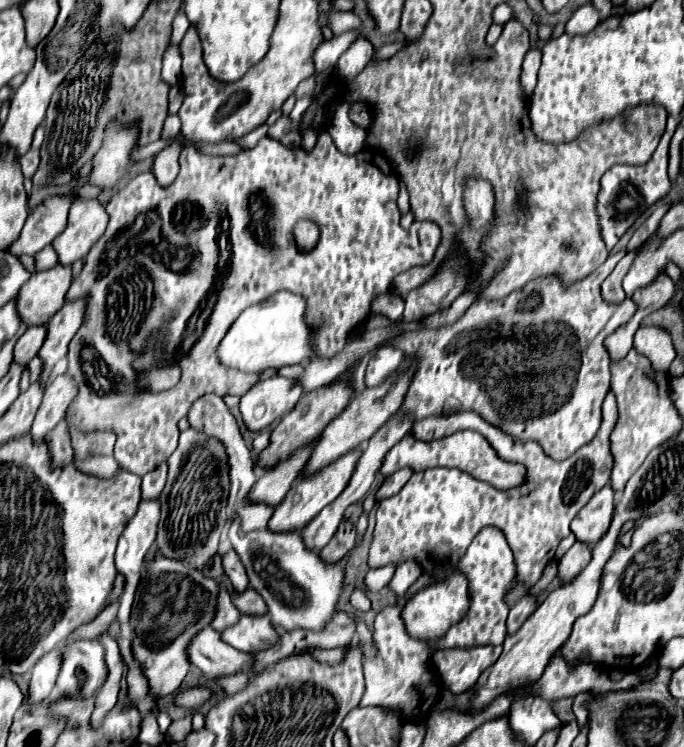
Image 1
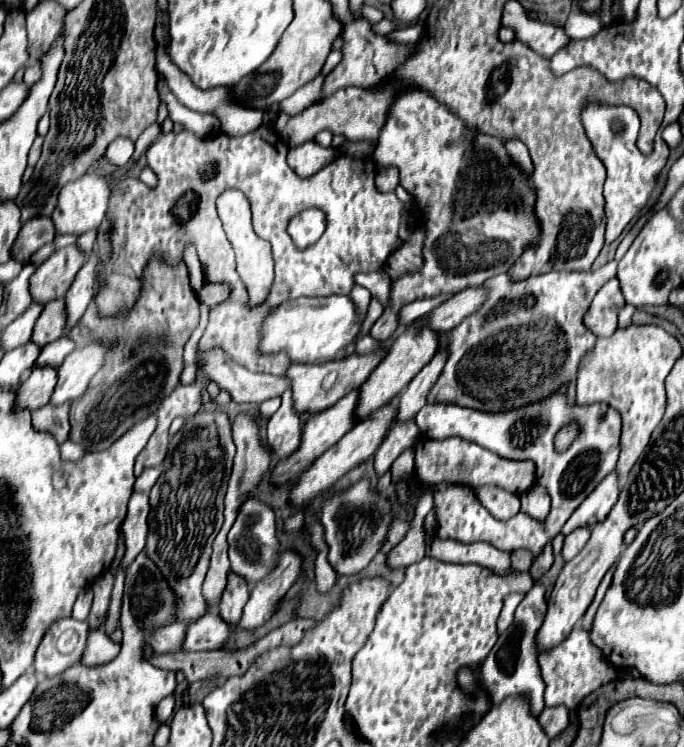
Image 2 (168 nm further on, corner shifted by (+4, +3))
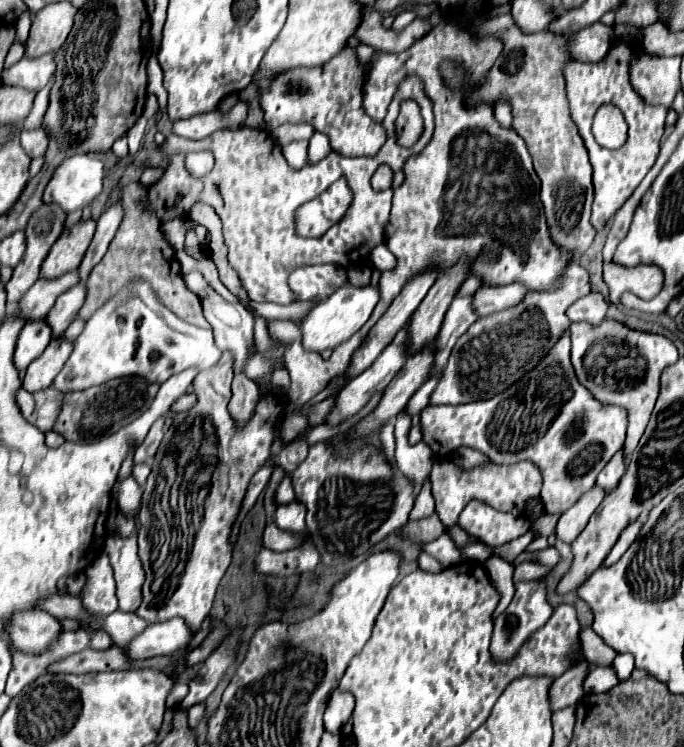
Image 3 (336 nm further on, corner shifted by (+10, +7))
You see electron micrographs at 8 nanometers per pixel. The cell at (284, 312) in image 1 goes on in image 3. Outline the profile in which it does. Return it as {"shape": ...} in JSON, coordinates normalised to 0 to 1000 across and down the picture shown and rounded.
{"shape":[[[515,380],[500,383],[477,404],[471,404],[459,415],[453,415],[450,423],[442,428],[442,463],[453,471],[468,474],[477,466],[488,466],[500,458],[506,458],[518,444],[523,444],[535,434],[547,410],[553,407],[553,402],[556,402],[556,388],[547,383],[529,383],[529,386],[520,386]]]}

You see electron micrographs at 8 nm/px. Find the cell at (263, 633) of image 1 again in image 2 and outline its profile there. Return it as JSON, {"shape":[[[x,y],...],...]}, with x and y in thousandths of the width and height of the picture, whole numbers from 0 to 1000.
{"shape":[[[307,817],[295,827],[289,827],[287,833],[281,833],[275,838],[269,870],[284,873],[284,870],[325,867],[336,857],[336,851],[342,849],[342,843],[345,841],[339,841],[339,835],[325,830],[316,817]]]}

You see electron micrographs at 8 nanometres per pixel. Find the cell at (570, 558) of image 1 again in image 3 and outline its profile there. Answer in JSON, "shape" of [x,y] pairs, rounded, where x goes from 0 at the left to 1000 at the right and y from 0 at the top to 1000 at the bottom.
{"shape":[[[868,651],[857,661],[851,661],[845,667],[845,672],[819,691],[816,704],[813,704],[813,718],[822,726],[833,728],[851,712],[851,707],[860,701],[863,691],[868,688],[871,677],[880,672],[883,664],[886,664],[886,659],[880,653],[874,653],[874,651]]]}

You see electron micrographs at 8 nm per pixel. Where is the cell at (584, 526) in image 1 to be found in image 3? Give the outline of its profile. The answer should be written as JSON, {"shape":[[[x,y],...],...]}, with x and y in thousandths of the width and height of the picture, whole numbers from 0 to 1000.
{"shape":[[[906,602],[906,605],[901,605],[898,610],[895,610],[895,616],[886,621],[886,627],[874,635],[874,651],[877,653],[883,653],[883,656],[898,656],[901,653],[901,648],[906,645],[906,640],[909,640],[909,635],[912,635],[912,616],[915,616],[915,610],[912,610],[912,602]]]}

